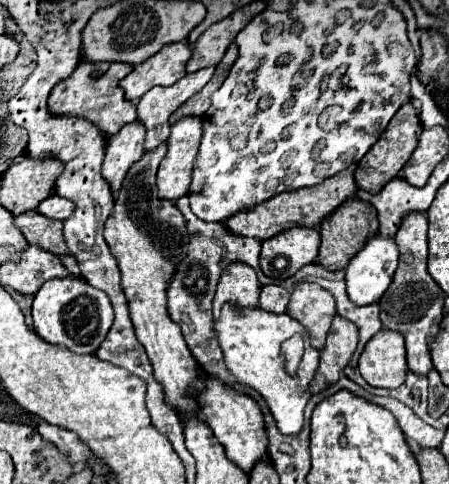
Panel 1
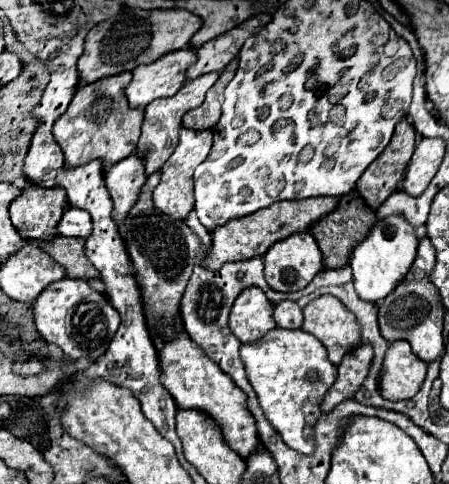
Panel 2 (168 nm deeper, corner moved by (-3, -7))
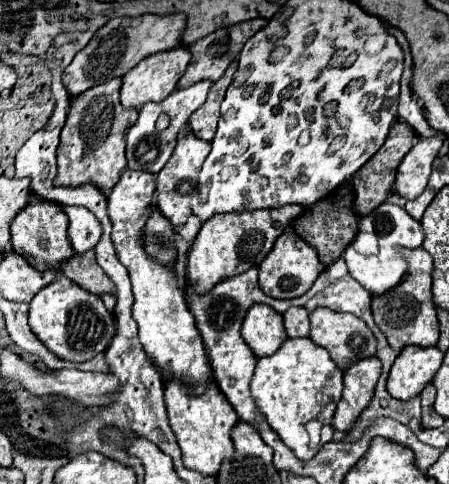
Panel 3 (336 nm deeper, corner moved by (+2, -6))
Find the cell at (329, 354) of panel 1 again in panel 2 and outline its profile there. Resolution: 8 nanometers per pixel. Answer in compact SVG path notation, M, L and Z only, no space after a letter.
M363 342L361 346L351 350L345 356L345 360L341 360L341 364L337 366L337 380L327 390L321 402L321 412L331 412L339 402L343 402L347 396L351 398L359 390L359 386L363 384L369 372L371 358L373 358L373 348L367 342Z

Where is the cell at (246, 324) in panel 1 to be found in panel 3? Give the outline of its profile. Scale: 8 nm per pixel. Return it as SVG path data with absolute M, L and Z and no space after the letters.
M288 339L284 345L270 357L262 357L256 363L256 371L250 383L254 401L258 409L266 415L268 425L274 433L294 451L298 459L312 459L318 449L308 447L308 433L306 423L312 419L322 419L322 441L320 445L334 439L334 429L330 425L332 415L336 411L338 401L342 399L342 369L330 359L324 347L316 347L310 339Z

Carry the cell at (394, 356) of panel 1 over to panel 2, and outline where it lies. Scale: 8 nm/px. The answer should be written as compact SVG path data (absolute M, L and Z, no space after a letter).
M391 342L381 366L381 396L387 400L413 398L425 380L425 372L427 364L411 352L409 342Z

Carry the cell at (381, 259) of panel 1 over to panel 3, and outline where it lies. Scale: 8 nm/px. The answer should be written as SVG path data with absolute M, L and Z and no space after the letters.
M382 203L370 215L362 217L358 223L358 233L374 233L378 237L378 253L362 255L352 245L348 245L348 249L344 251L344 259L346 259L350 275L372 295L386 293L388 289L392 289L400 283L402 275L408 269L408 261L402 257L400 249L416 249L422 245L422 239L424 239L420 221L416 221L402 207L392 205L392 203Z

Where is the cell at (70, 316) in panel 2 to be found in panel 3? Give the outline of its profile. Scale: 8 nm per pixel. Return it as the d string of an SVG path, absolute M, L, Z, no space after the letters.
M56 275L56 279L46 285L32 301L30 301L30 329L32 333L60 359L66 361L88 361L98 353L106 351L114 333L116 321L114 315L108 313L102 299L88 291L82 291L74 281L66 275Z

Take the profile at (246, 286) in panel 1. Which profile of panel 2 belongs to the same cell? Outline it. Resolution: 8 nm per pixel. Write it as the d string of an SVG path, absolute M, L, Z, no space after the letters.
M257 286L245 288L233 302L229 314L229 330L241 342L259 340L265 332L275 328L273 304L267 300L265 292Z

